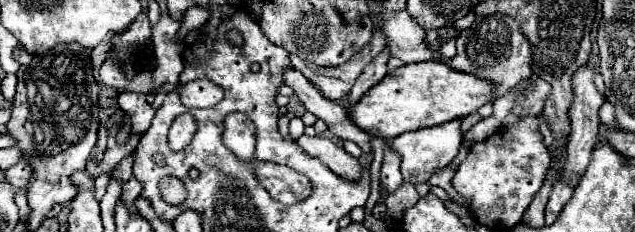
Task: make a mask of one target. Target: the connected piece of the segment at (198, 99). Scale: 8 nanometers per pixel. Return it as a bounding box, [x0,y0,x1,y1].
[179,79,223,107]

